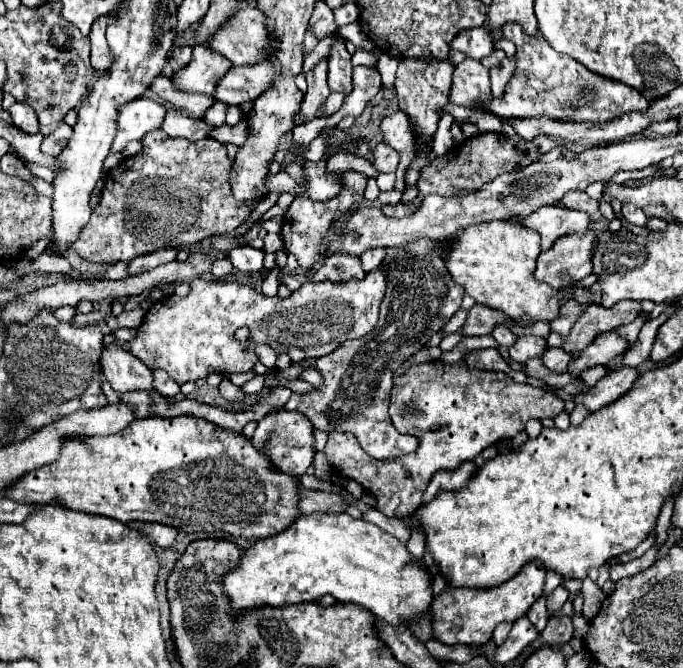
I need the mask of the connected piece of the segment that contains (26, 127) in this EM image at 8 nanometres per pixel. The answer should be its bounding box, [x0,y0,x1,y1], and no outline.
[10,103,38,133]

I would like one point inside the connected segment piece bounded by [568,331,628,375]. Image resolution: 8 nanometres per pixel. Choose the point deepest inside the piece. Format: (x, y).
(603, 349)

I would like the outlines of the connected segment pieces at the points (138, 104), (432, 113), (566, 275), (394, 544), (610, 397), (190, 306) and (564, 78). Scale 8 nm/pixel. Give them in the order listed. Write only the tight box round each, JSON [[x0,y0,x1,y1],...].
[[112,97,164,153],[396,59,454,185],[536,231,598,289],[222,513,434,625],[576,367,638,413],[128,269,386,383],[474,23,650,123]]

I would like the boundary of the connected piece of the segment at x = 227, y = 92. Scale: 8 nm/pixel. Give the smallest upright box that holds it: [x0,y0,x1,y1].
[214,62,280,105]

